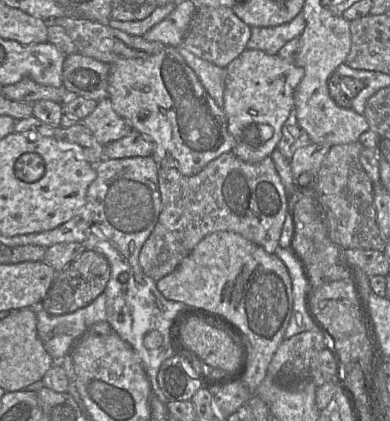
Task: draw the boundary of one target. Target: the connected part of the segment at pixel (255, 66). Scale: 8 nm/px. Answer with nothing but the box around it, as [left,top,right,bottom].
[223,49,304,163]

